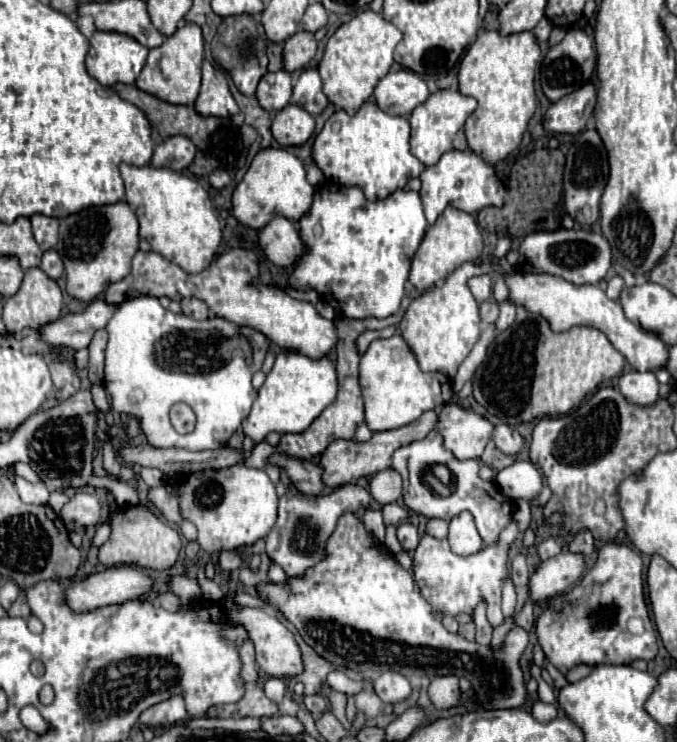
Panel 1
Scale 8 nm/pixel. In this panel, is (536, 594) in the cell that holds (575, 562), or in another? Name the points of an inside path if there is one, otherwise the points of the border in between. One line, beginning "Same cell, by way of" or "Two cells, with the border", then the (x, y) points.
Same cell, by way of (554, 574)

